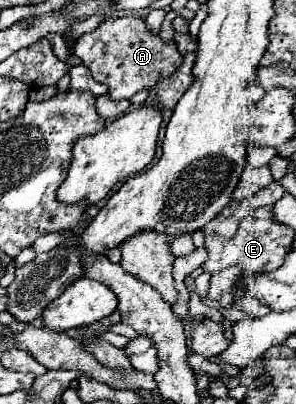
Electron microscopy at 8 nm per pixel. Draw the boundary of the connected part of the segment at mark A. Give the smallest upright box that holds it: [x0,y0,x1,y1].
[73,18,182,100]

